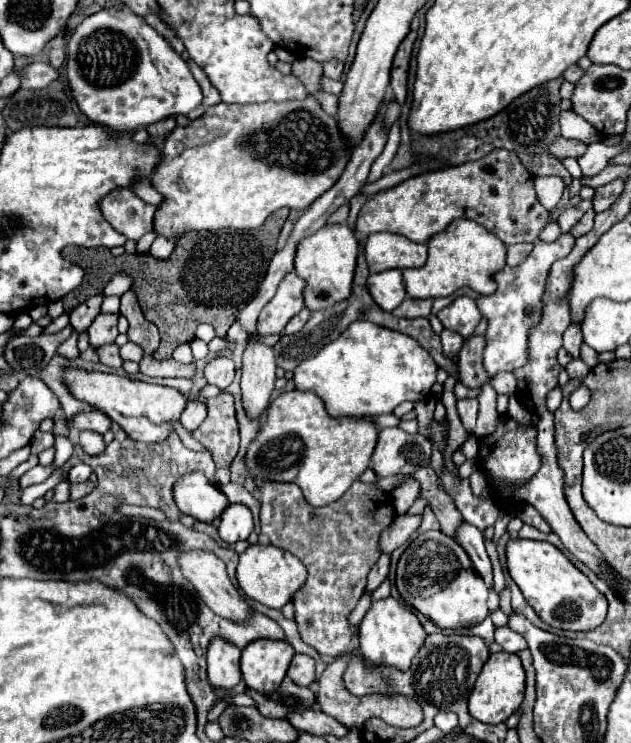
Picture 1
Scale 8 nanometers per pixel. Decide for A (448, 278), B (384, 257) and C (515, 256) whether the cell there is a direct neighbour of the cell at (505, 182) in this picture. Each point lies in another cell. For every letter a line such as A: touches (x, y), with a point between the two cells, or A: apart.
A: touches (474, 222)
B: touches (398, 234)
C: touches (520, 242)

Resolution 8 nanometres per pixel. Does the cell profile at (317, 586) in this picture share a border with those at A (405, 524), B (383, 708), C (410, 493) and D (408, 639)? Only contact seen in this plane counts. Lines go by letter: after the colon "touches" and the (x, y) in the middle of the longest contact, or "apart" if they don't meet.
A: touches (380, 535)
B: touches (343, 654)
C: touches (393, 504)
D: touches (358, 640)

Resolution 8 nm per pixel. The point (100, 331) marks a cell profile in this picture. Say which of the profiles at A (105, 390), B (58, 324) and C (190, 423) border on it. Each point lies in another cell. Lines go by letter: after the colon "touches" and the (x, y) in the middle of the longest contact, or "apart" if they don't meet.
A: apart
B: apart
C: apart

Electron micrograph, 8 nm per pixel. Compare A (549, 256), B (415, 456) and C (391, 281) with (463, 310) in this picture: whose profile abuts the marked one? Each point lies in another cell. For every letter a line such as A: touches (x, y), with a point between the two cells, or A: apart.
A: touches (478, 308)
B: apart
C: apart

